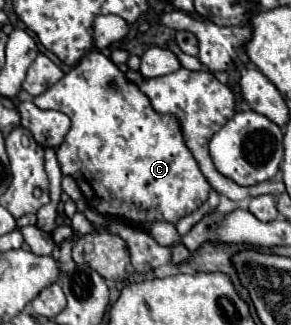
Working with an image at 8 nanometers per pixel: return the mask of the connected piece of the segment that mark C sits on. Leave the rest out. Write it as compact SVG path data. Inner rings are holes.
M100 51L84 55L76 67L56 85L36 95L32 103L40 109L58 109L70 117L72 127L58 149L58 163L64 175L76 179L86 205L98 213L118 215L136 225L146 221L178 223L180 217L196 211L208 199L210 185L202 171L198 171L198 163L194 163L190 151L186 151L178 121L170 119L170 115L158 115L150 103L146 103L146 95L142 95L134 83L126 83L126 75Z

